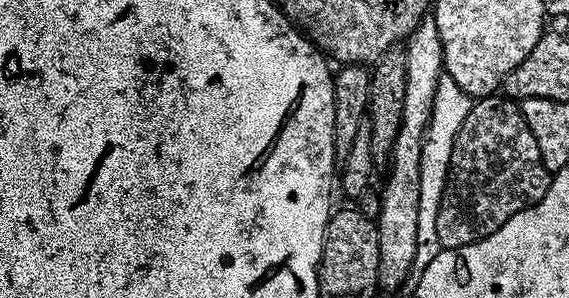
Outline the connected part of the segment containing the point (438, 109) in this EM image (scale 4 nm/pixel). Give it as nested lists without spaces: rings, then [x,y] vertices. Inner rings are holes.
[[[442,76],[437,83],[437,95],[433,95],[433,111],[429,119],[427,134],[423,137],[421,147],[421,207],[417,207],[417,259],[413,259],[413,271],[409,271],[409,282],[419,280],[420,275],[433,263],[440,251],[437,239],[437,211],[441,207],[441,195],[445,191],[449,163],[453,155],[453,143],[457,139],[457,131],[461,131],[461,123],[469,116],[473,99],[456,81],[449,76]]]

